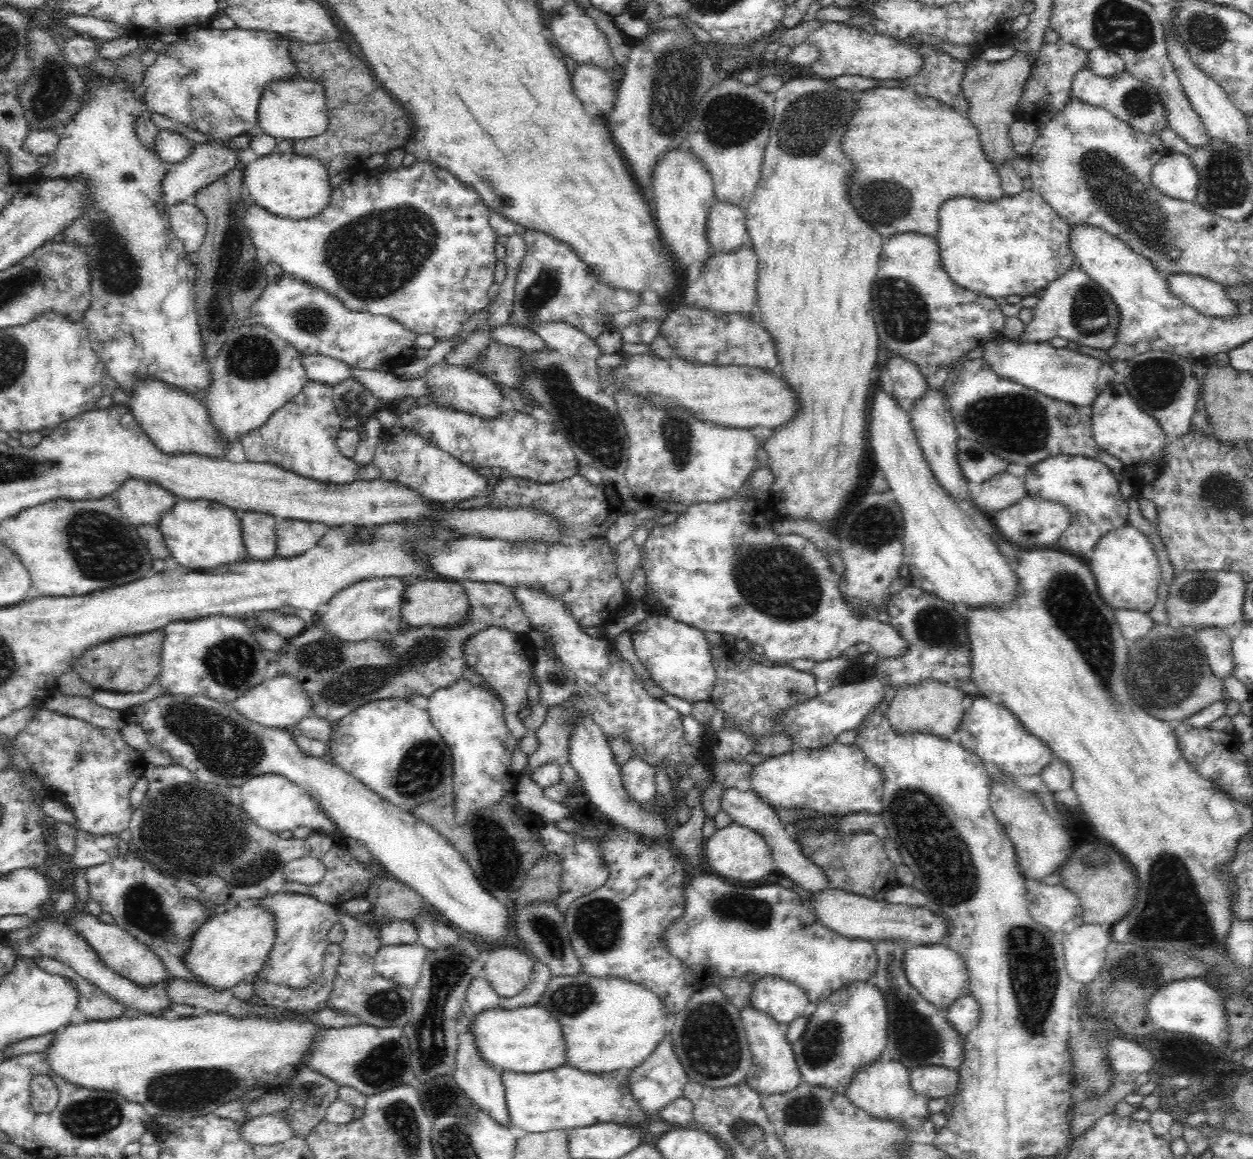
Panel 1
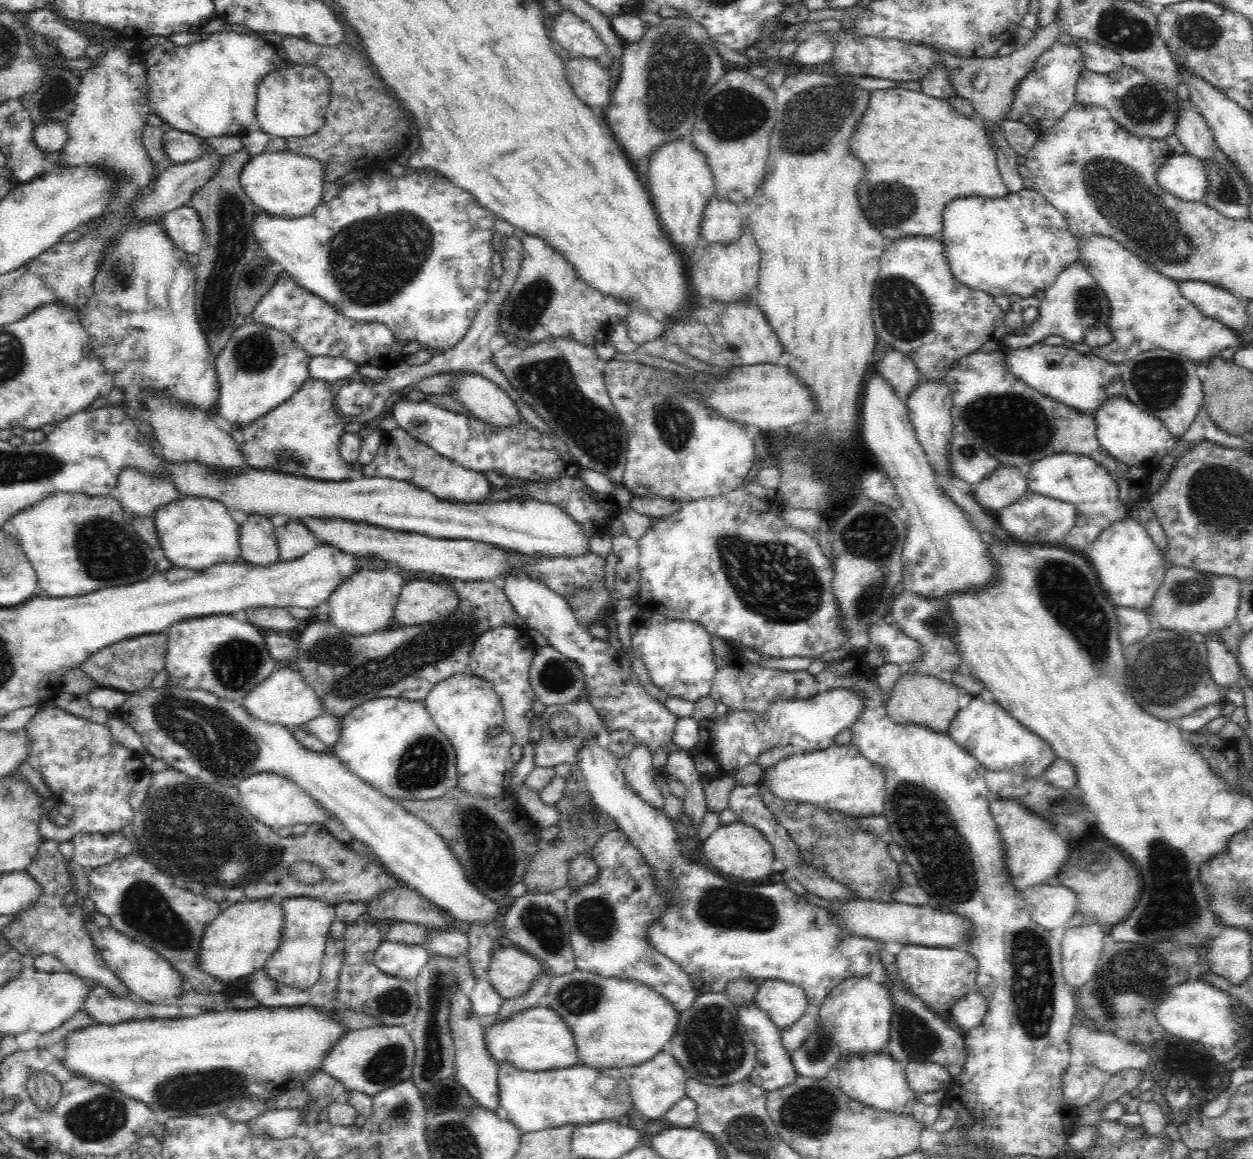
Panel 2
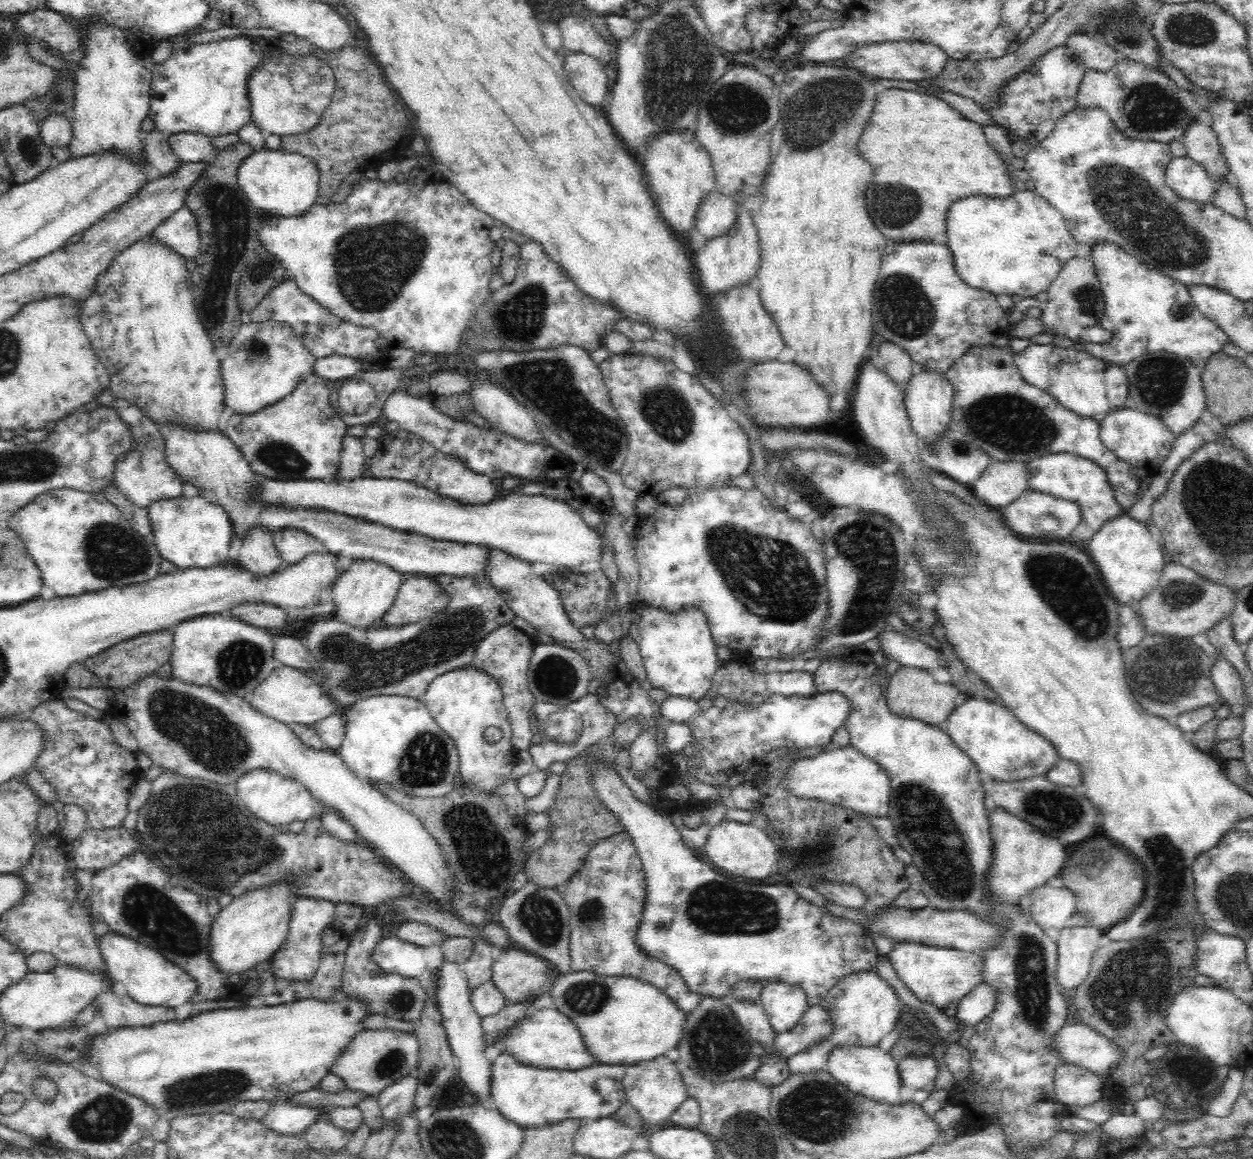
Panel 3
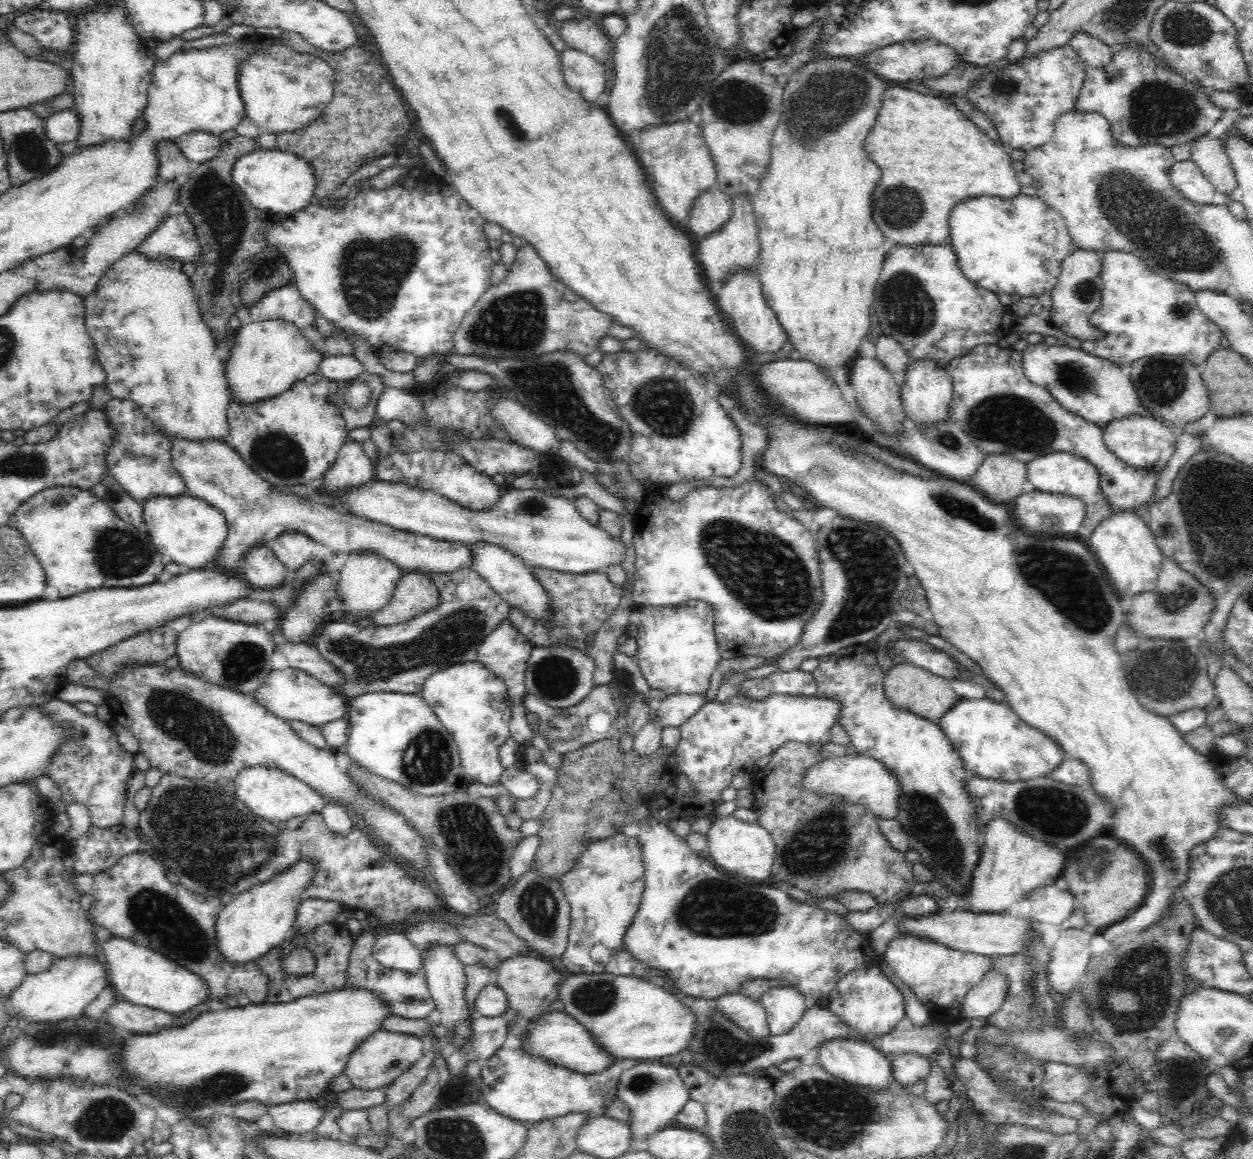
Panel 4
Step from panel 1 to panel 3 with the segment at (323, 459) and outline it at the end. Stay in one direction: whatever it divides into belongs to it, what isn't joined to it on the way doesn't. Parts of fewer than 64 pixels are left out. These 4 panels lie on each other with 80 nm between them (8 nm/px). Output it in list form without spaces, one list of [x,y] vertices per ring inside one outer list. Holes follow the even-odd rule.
[[[312,375],[300,382],[292,394],[259,413],[238,415],[225,408],[218,418],[216,429],[236,444],[250,468],[259,476],[278,480],[335,480],[340,475],[340,448],[347,436],[347,424],[338,417],[337,407],[329,399],[335,386],[335,381]]]

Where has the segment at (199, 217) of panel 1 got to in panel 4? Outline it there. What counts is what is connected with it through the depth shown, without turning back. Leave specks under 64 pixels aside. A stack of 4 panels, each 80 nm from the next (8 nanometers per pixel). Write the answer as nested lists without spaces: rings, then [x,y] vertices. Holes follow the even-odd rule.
[[[185,211],[166,217],[148,238],[137,246],[142,256],[169,256],[183,263],[193,262],[200,254],[199,238],[191,216]]]

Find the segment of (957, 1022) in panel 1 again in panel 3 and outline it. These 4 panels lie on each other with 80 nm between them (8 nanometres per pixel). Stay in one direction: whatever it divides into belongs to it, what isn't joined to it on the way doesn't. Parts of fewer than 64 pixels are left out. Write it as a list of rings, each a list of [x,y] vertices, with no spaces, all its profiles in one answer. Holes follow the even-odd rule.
[[[982,981],[958,1002],[955,1016],[963,1026],[974,1028],[994,1010],[994,1004],[994,989]]]

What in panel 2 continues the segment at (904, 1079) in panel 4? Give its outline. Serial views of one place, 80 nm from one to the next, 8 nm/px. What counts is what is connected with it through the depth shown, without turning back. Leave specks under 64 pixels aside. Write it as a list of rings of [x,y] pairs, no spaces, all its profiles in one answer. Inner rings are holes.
[[[930,1061],[911,1062],[904,1066],[909,1087],[918,1095],[946,1092],[954,1080],[946,1068]]]

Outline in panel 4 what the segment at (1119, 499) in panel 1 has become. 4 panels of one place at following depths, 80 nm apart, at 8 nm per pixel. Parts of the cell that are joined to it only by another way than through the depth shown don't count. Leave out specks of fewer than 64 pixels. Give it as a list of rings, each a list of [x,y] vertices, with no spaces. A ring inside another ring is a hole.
[[[1052,453],[1044,455],[1043,457],[1034,458],[1030,462],[1027,462],[1026,466],[1027,480],[1034,486],[1036,491],[1056,495],[1074,495],[1074,497],[1084,501],[1084,520],[1078,531],[1088,532],[1088,534],[1084,534],[1084,536],[1090,536],[1091,532],[1094,532],[1094,529],[1100,526],[1100,523],[1105,518],[1110,517],[1111,514],[1114,513],[1107,496],[1104,496],[1104,493],[1101,491],[1099,470],[1091,462],[1070,453]]]

